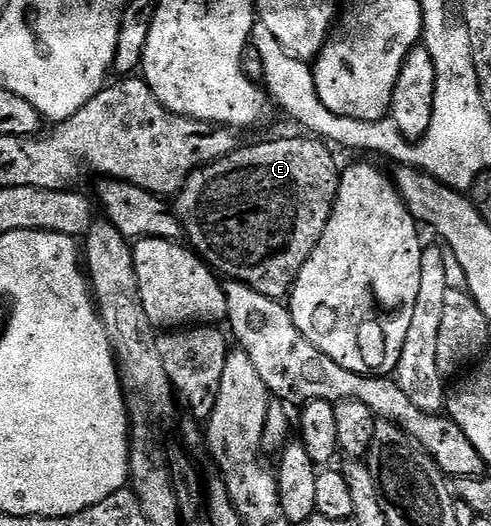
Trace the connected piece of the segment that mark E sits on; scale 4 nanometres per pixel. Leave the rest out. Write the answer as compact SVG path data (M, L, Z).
M307 134L299 135L303 136L295 136L292 140L267 140L264 144L251 144L248 148L246 146L240 146L234 152L230 152L225 158L214 160L212 164L195 169L187 177L187 181L183 184L183 189L177 193L173 200L173 211L179 219L179 225L183 227L183 236L186 239L191 239L189 241L190 247L198 255L202 256L208 262L214 262L217 268L217 263L219 263L220 269L218 268L218 271L224 277L233 280L242 280L244 284L248 284L253 290L257 290L261 294L265 294L269 298L277 301L282 301L290 293L292 286L295 284L295 280L299 276L300 270L305 266L305 262L319 244L321 234L325 234L325 226L329 222L331 211L335 205L335 199L339 193L341 164L335 161L334 154L330 152L332 149L318 138L312 138Z

